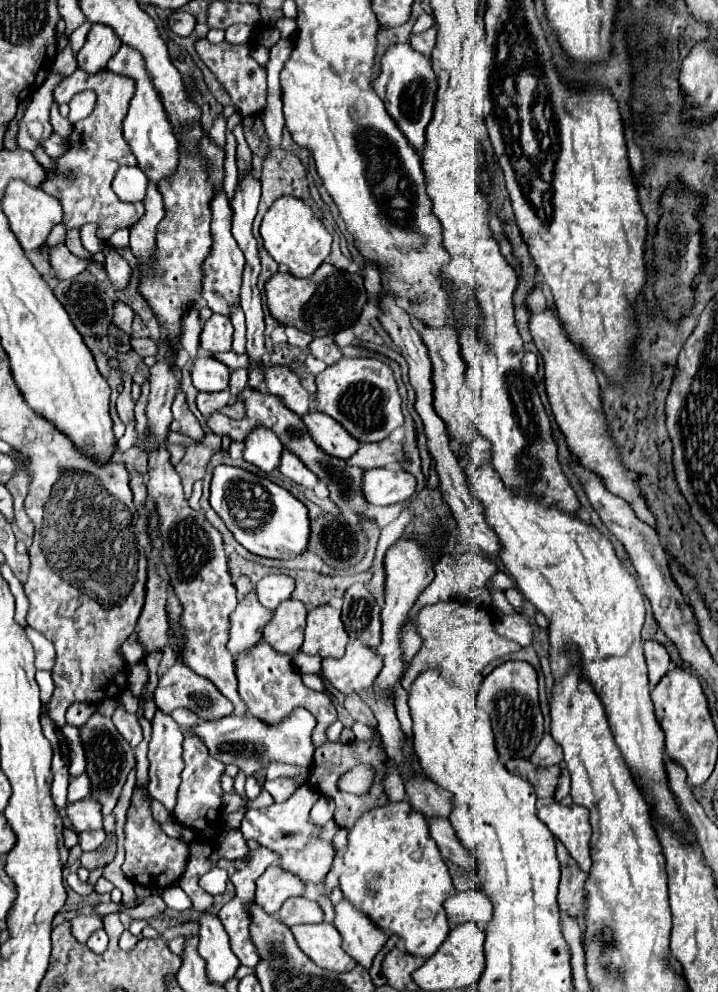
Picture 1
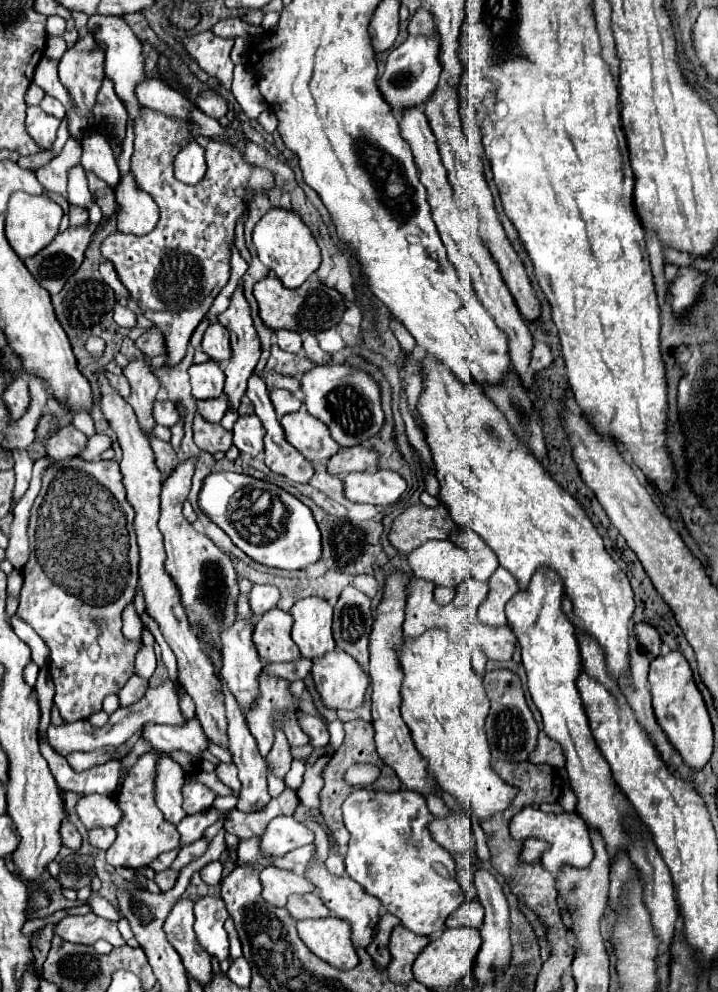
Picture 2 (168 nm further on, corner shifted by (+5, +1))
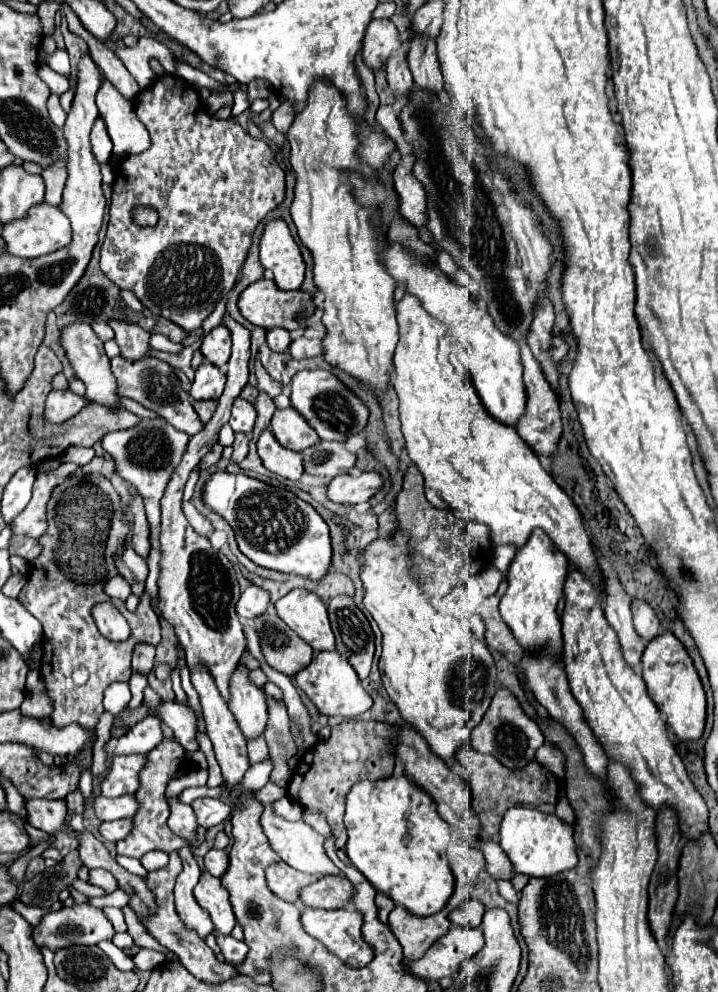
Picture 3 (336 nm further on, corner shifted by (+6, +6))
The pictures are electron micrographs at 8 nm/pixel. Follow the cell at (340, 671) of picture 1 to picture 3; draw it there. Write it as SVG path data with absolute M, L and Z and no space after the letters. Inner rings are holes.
M336 650L314 654L312 662L302 672L296 674L296 682L306 692L306 696L314 702L314 706L320 710L320 714L326 714L326 716L354 718L372 706L372 698L362 688L360 678L354 672L352 664L348 664Z

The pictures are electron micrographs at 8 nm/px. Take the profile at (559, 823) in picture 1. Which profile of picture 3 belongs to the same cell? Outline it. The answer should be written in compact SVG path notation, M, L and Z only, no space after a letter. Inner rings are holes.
M514 806L506 812L500 826L500 846L510 858L516 872L546 878L578 866L578 848L574 828L556 814L544 814L532 806Z

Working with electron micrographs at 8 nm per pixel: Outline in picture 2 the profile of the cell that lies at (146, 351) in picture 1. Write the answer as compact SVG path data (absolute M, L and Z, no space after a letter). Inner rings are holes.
M151 327L151 329L147 329L137 341L135 341L135 345L141 349L141 353L145 355L145 357L155 357L155 355L165 355L167 353L167 349L165 349L165 345L163 345L163 333L159 333L159 329L155 329L155 327Z

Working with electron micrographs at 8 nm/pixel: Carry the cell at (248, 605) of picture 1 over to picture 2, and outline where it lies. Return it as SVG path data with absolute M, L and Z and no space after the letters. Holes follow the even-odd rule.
M235 621L233 627L229 627L227 631L221 633L221 659L223 659L223 665L221 665L221 679L227 683L227 689L233 693L233 697L237 699L237 703L241 705L241 711L247 713L257 695L259 695L259 673L263 669L263 661L251 641L251 633L253 633L253 625L251 623L245 623L245 621Z

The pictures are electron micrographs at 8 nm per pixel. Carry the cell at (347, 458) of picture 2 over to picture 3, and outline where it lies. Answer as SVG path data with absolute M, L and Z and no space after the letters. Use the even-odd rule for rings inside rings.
M320 442L314 448L302 452L306 474L334 478L348 474L356 466L356 454L352 454L344 442Z

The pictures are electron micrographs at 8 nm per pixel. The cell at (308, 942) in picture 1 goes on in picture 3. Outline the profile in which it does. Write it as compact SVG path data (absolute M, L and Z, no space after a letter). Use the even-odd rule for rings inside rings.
M306 908L302 912L302 926L306 930L306 934L310 934L312 938L320 940L334 956L338 956L344 964L348 964L350 968L362 968L372 960L372 948L362 940L360 934L360 926L362 926L362 914L358 910L318 910L318 908Z

